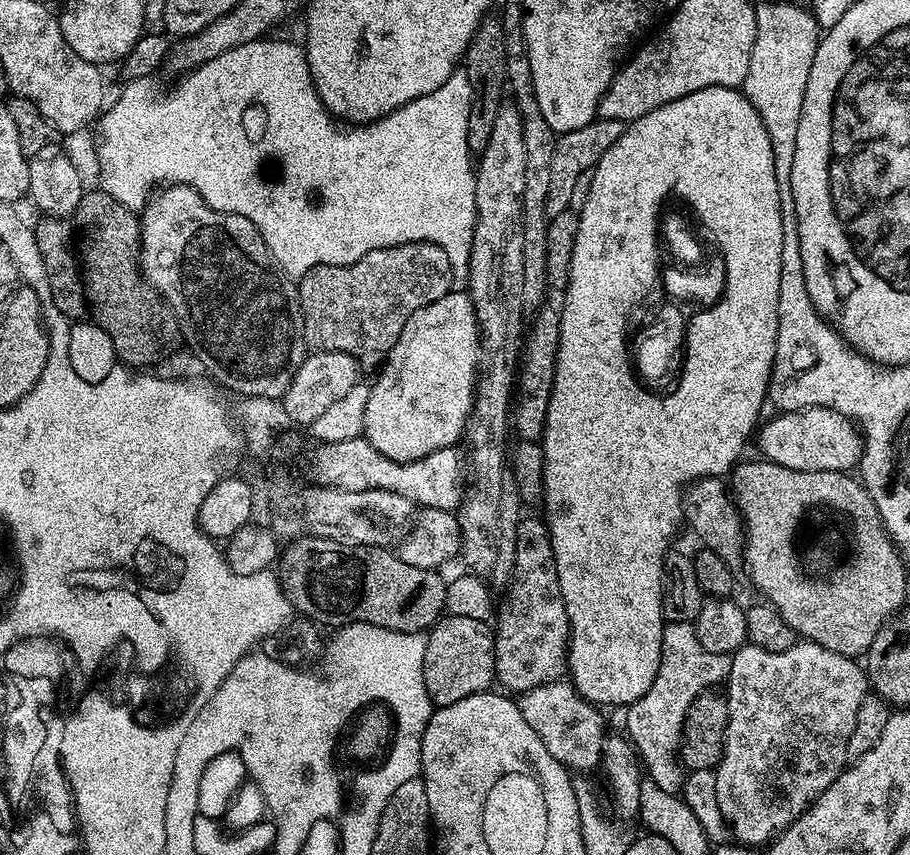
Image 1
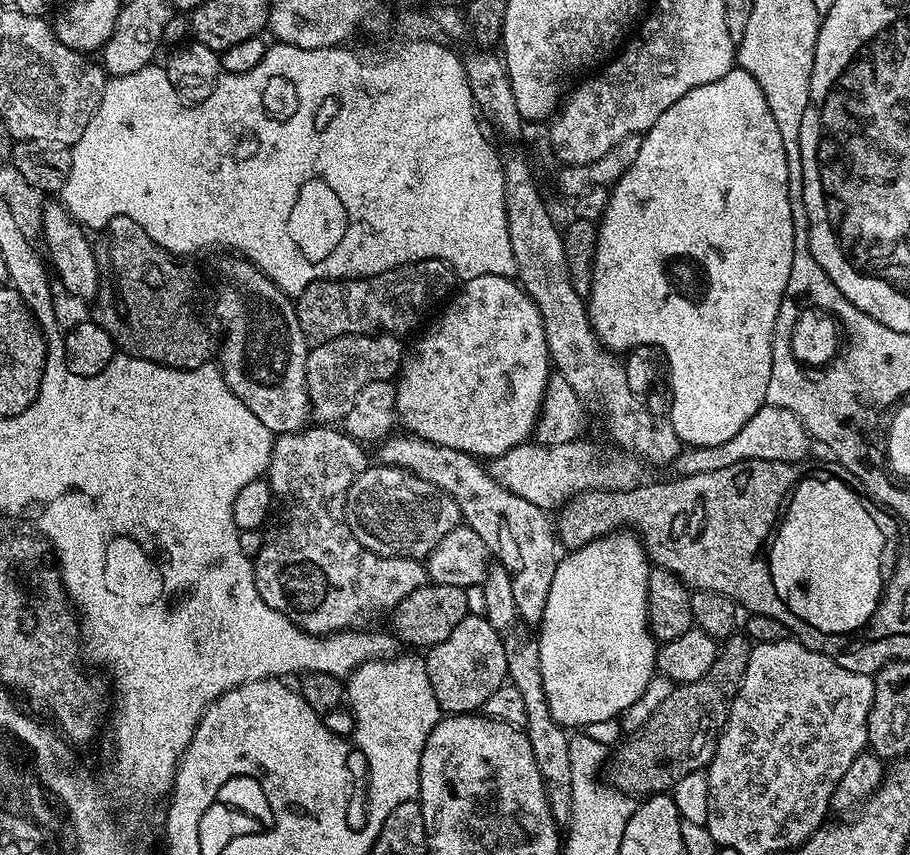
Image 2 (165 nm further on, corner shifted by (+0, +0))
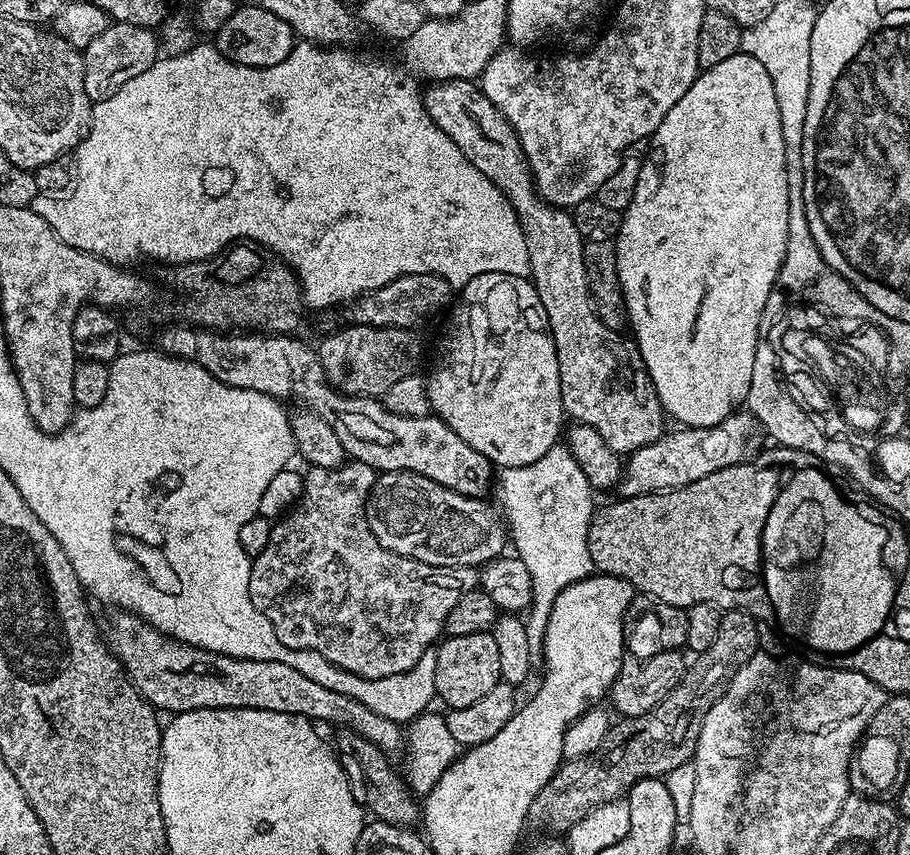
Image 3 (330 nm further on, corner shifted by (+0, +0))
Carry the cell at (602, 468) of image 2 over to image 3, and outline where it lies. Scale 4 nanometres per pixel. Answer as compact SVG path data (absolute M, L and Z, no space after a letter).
M737 410L731 412L718 426L686 428L683 426L665 431L650 446L642 446L631 453L624 464L624 474L620 477L618 492L621 497L645 496L651 492L673 492L676 488L690 486L714 470L726 466L746 463L759 455L765 447L766 433L763 425L753 412Z

